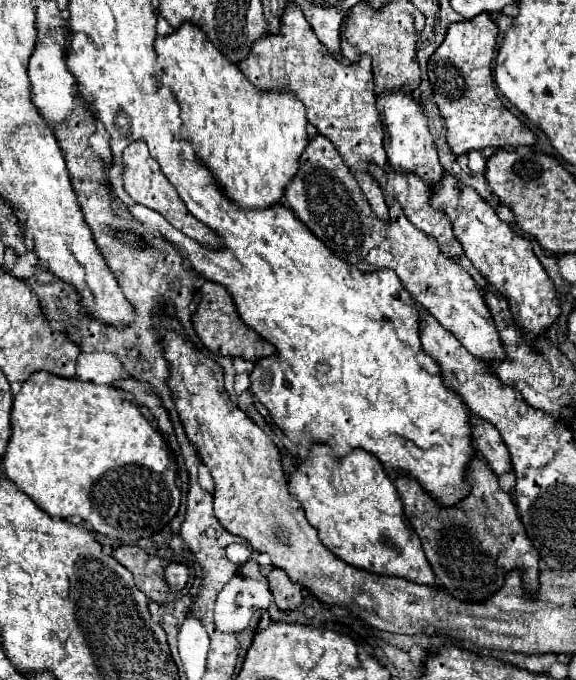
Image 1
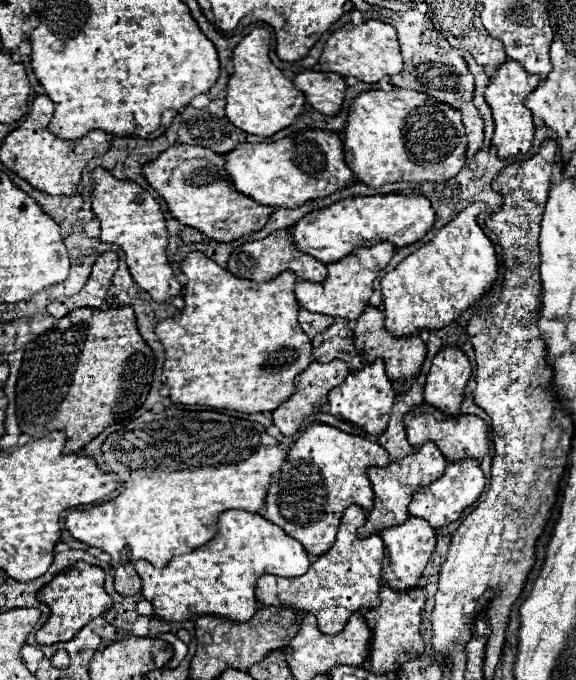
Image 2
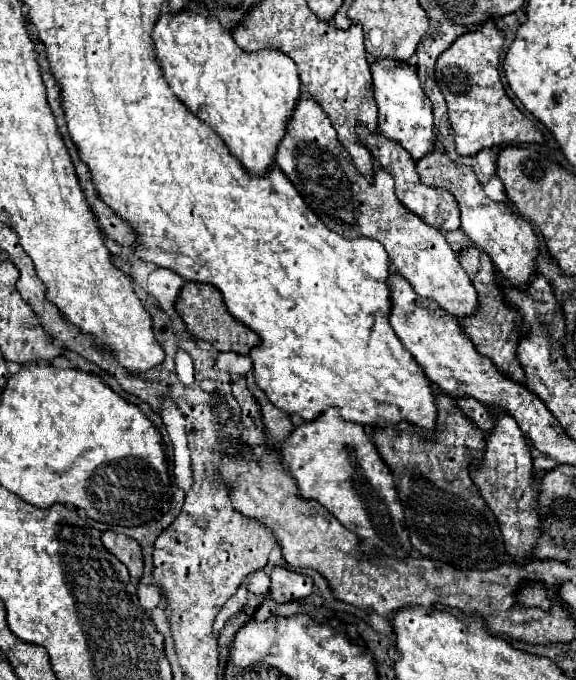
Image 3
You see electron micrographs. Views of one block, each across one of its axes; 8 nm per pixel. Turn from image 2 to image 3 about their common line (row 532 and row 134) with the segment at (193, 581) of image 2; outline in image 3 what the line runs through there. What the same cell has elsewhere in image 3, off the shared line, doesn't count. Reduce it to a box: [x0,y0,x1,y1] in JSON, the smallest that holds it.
[152,2,300,176]

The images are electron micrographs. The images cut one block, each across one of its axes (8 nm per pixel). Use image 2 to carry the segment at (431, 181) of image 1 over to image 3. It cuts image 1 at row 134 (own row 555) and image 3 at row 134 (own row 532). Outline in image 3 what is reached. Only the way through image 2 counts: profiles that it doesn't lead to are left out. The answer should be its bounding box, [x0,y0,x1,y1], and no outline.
[372,60,436,162]

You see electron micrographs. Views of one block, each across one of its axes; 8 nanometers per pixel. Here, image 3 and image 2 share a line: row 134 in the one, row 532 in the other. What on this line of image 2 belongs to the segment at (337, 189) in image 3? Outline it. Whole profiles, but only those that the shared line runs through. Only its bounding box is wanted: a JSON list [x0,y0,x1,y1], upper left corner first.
[262,424,388,556]

